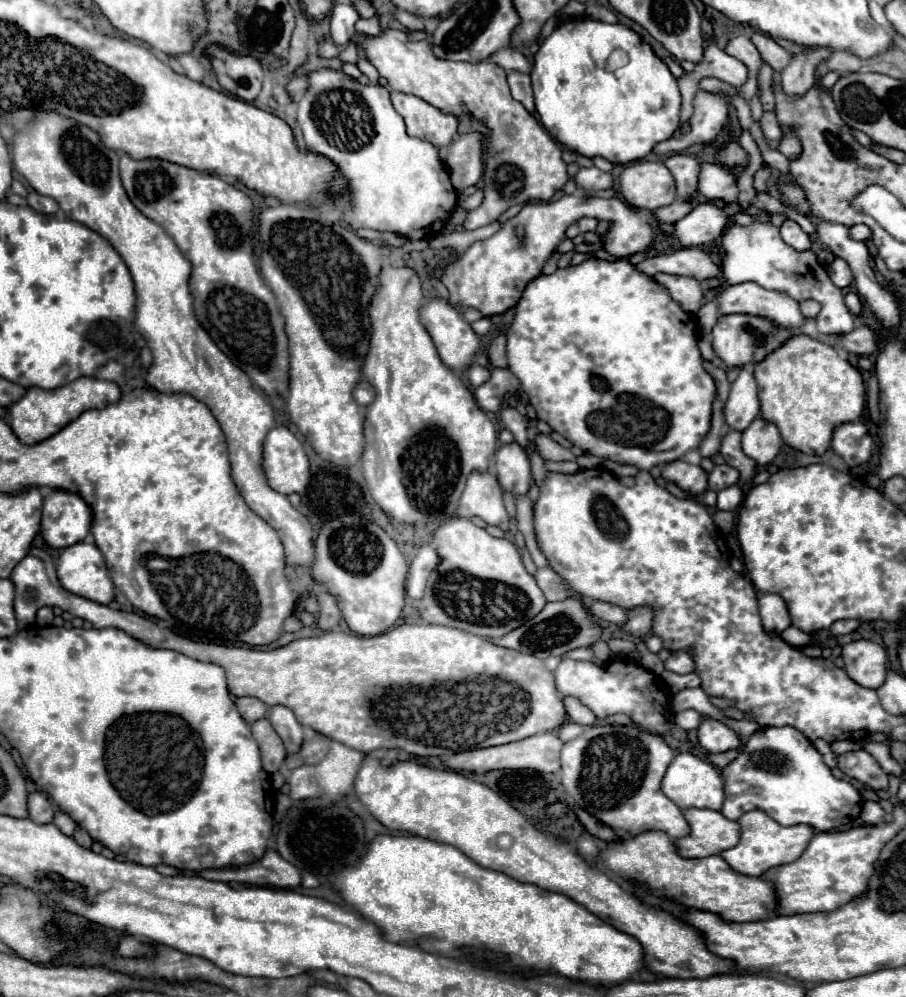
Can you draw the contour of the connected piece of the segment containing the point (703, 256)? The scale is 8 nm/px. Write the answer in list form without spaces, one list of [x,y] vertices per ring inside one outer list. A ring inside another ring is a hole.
[[[679,248],[673,254],[665,254],[661,262],[641,262],[641,270],[647,276],[657,272],[671,276],[689,276],[695,280],[709,280],[721,274],[721,268],[711,260],[709,252],[701,248]]]

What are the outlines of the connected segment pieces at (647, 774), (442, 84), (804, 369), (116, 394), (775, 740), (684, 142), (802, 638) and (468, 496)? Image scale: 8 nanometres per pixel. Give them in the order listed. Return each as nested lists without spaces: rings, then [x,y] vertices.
[[[595,724],[563,746],[561,782],[573,808],[585,810],[613,830],[621,830],[629,836],[661,830],[673,840],[679,840],[691,832],[689,824],[681,808],[661,792],[661,780],[671,760],[671,748],[657,734],[633,724]]]
[[[385,28],[377,36],[363,36],[357,40],[357,44],[365,50],[367,60],[379,70],[383,78],[387,78],[387,86],[391,90],[399,90],[405,94],[415,94],[423,98],[425,102],[437,106],[443,112],[459,116],[461,112],[471,112],[475,118],[483,120],[491,128],[489,136],[489,150],[485,156],[485,174],[483,174],[483,190],[485,190],[485,200],[479,208],[471,210],[467,220],[465,220],[465,230],[475,230],[481,226],[487,226],[495,222],[507,208],[513,204],[523,204],[531,200],[551,200],[569,180],[567,176],[567,164],[561,158],[561,148],[559,144],[547,134],[547,130],[537,122],[537,118],[525,110],[521,102],[517,102],[511,92],[509,84],[505,78],[505,70],[493,62],[479,62],[479,64],[469,64],[469,62],[451,62],[451,60],[441,60],[433,54],[433,42],[431,36],[423,40],[409,40],[407,30],[393,30]]]
[[[807,334],[791,336],[757,362],[755,380],[759,384],[761,416],[777,424],[785,444],[805,454],[825,454],[835,426],[857,420],[865,408],[861,372],[841,358],[833,346]]]
[[[81,376],[75,382],[55,388],[55,390],[43,390],[43,388],[29,388],[27,394],[13,406],[9,406],[9,424],[15,432],[15,436],[23,444],[37,444],[47,440],[49,436],[57,434],[61,428],[65,428],[69,422],[79,418],[81,412],[91,408],[105,408],[107,404],[113,404],[121,398],[121,388],[115,382],[99,380],[95,376]]]
[[[793,726],[759,728],[743,744],[739,756],[723,770],[725,804],[721,812],[739,820],[749,810],[763,810],[783,826],[809,824],[817,832],[847,826],[859,818],[863,798],[847,780],[833,776],[817,748]]]
[[[697,90],[693,100],[693,116],[689,118],[689,132],[681,134],[679,138],[669,138],[659,142],[653,152],[655,154],[679,154],[689,146],[697,144],[711,144],[717,132],[729,122],[731,104],[713,92]]]
[[[789,626],[785,632],[781,632],[781,638],[783,638],[787,644],[795,646],[795,648],[803,648],[803,646],[815,642],[815,638],[813,638],[811,634],[807,634],[807,632],[803,632],[803,630],[795,628],[795,626]]]
[[[473,472],[467,480],[465,492],[461,496],[461,504],[457,508],[457,516],[479,516],[491,526],[499,526],[501,530],[509,528],[509,514],[503,504],[503,490],[491,474]]]

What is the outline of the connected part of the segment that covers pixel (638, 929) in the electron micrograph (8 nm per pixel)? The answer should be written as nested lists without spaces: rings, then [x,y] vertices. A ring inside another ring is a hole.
[[[365,756],[355,778],[355,794],[367,810],[393,832],[407,832],[455,846],[483,868],[503,872],[517,882],[535,884],[541,890],[563,894],[585,906],[607,924],[635,936],[645,948],[645,964],[653,972],[669,978],[709,978],[735,968],[731,960],[717,958],[707,950],[699,930],[685,926],[673,914],[657,906],[643,904],[605,870],[601,872],[589,866],[571,844],[541,834],[505,798],[455,770],[437,770],[415,762],[393,762],[385,768],[379,766],[373,756]],[[501,834],[511,836],[513,844],[509,848],[499,846],[497,838]]]

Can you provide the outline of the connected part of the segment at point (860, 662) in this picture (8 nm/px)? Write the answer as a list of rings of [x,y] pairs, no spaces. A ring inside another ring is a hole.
[[[855,640],[843,646],[845,672],[865,688],[879,688],[887,676],[887,652],[871,640]]]

